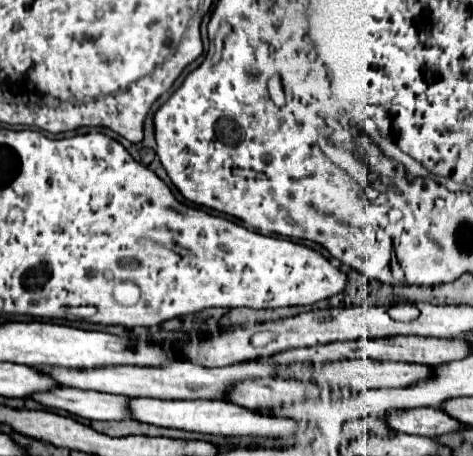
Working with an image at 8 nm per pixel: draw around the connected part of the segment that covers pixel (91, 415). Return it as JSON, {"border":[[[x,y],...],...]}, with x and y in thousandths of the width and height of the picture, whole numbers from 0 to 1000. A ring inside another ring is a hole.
{"border":[[[118,851],[110,860],[72,864],[72,877],[101,895],[131,895],[148,908],[186,921],[258,921],[275,917],[266,908],[266,882],[275,873],[254,864],[211,864],[190,855],[156,855],[156,851]]]}

